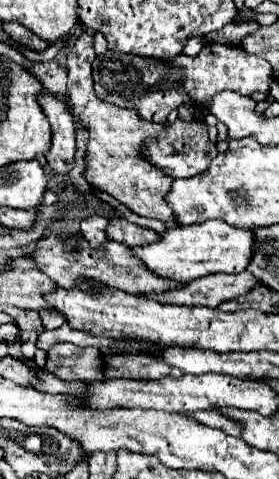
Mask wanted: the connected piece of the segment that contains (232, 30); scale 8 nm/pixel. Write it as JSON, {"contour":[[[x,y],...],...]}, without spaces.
{"contour":[[[243,22],[243,24],[227,24],[225,28],[217,30],[217,32],[211,32],[207,36],[209,42],[239,42],[243,36],[247,36],[249,32],[257,30],[259,24],[257,22]]]}

